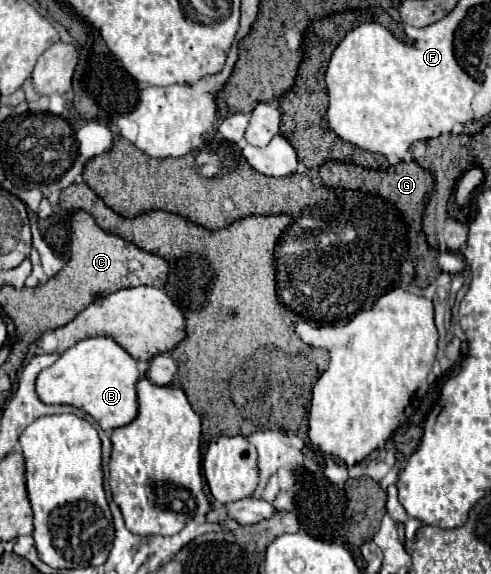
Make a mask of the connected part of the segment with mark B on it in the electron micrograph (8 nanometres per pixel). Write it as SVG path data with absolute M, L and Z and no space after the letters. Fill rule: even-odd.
M97 336L97 338L81 340L73 348L69 348L67 352L63 352L61 358L53 366L45 368L39 374L35 386L37 386L39 398L45 404L71 404L71 406L77 406L77 408L85 410L89 416L93 416L107 434L111 434L115 428L127 426L137 416L137 408L139 406L137 406L135 384L137 384L139 378L141 378L141 374L137 370L137 362L115 340Z

